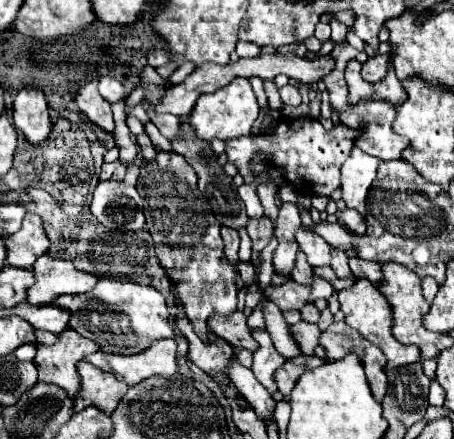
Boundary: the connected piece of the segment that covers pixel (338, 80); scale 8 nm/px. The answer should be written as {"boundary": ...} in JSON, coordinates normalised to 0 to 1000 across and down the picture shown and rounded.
{"boundary":[[[756,93],[756,98],[738,98],[738,107],[733,107],[733,116],[729,116],[725,125],[733,130],[738,153],[733,153],[733,162],[729,162],[725,171],[716,171],[707,185],[720,194],[720,207],[725,207],[725,221],[729,221],[729,239],[733,239],[733,248],[747,257],[747,276],[751,276],[760,289],[782,289],[782,294],[795,298],[795,308],[782,317],[782,330],[786,330],[795,344],[804,344],[804,349],[813,349],[813,353],[826,353],[826,358],[835,358],[835,362],[844,362],[844,367],[852,367],[852,362],[879,362],[879,358],[883,358],[883,344],[901,330],[901,317],[888,321],[888,312],[874,308],[874,303],[861,294],[866,271],[870,271],[870,239],[857,235],[857,230],[848,230],[848,226],[800,226],[800,230],[791,230],[791,235],[782,235],[782,239],[769,235],[769,198],[764,198],[760,175],[756,175],[756,171],[760,171],[760,153],[764,153],[764,144],[769,144],[773,134],[786,134],[786,139],[804,144],[804,121],[786,116],[786,112],[773,107],[764,93]]]}

